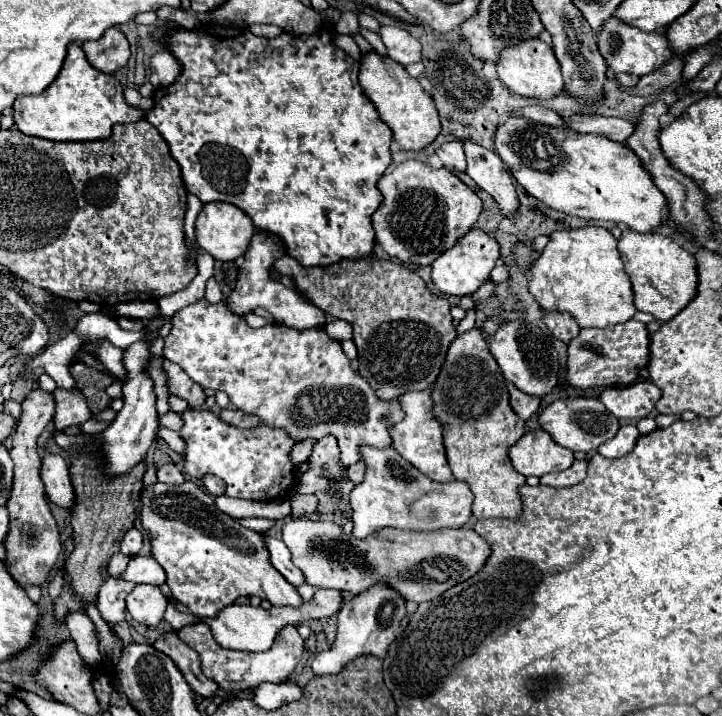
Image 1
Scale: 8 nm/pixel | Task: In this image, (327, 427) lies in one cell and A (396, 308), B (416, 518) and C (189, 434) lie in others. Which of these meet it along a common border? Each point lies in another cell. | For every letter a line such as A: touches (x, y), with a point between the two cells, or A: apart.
A: touches (374, 390)
B: touches (370, 445)
C: touches (281, 429)

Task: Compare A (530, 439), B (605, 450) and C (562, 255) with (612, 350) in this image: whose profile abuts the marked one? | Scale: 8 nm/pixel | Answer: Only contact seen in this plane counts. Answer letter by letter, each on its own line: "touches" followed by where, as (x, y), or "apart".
A: apart
B: apart
C: touches (607, 326)

